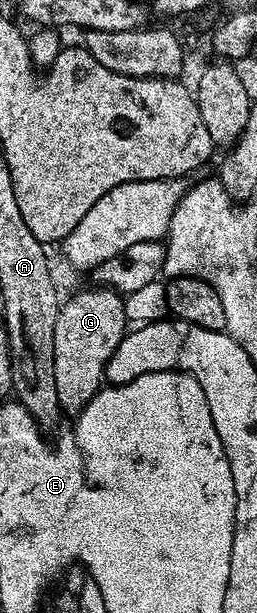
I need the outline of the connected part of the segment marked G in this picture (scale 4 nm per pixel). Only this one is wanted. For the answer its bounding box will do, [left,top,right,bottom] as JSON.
[58,286,130,414]

